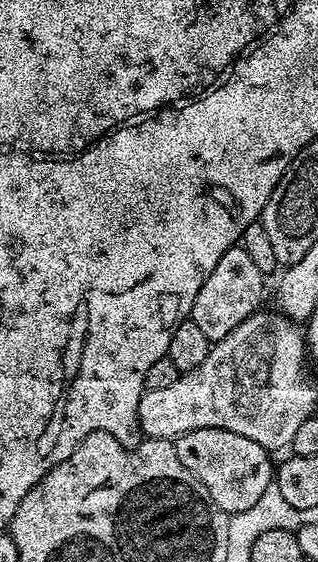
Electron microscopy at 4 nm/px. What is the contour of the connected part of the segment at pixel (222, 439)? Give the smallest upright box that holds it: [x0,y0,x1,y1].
[174,430,276,514]

